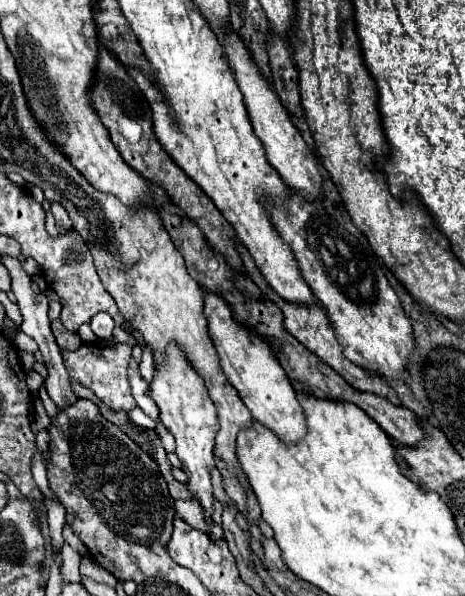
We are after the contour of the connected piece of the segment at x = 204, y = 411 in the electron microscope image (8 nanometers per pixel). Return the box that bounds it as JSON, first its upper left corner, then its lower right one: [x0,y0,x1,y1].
[149,344,219,520]

